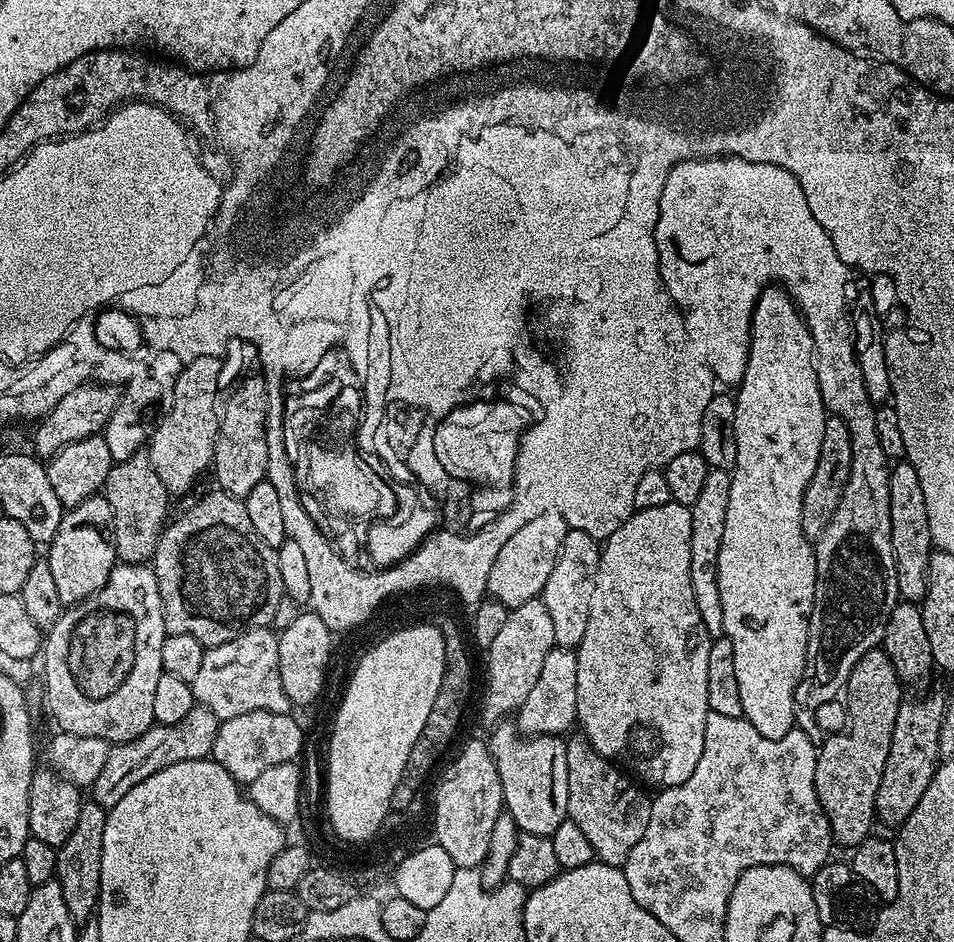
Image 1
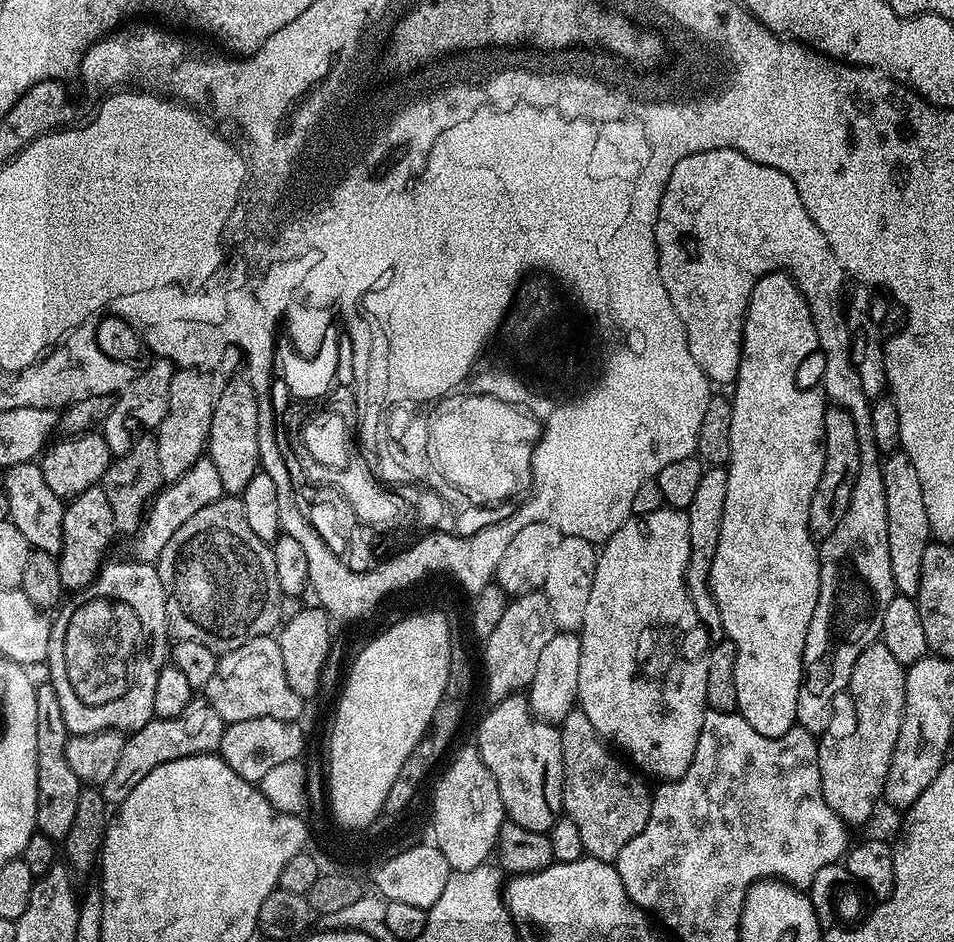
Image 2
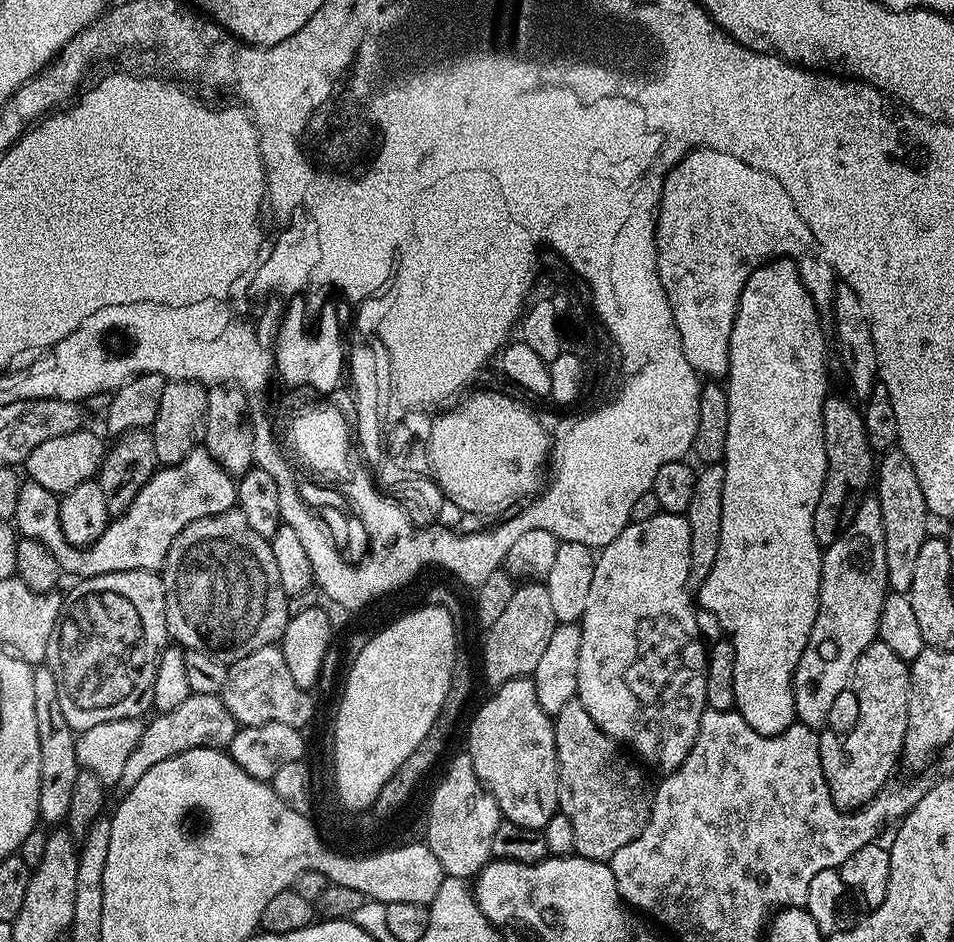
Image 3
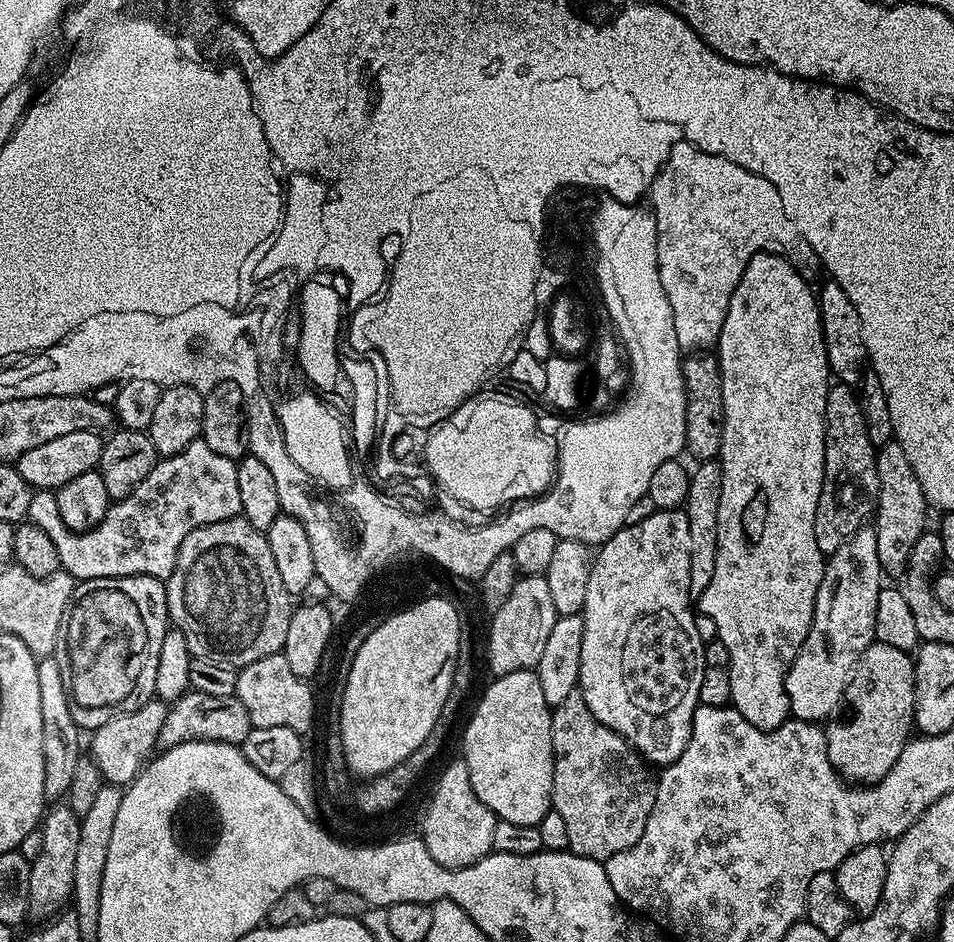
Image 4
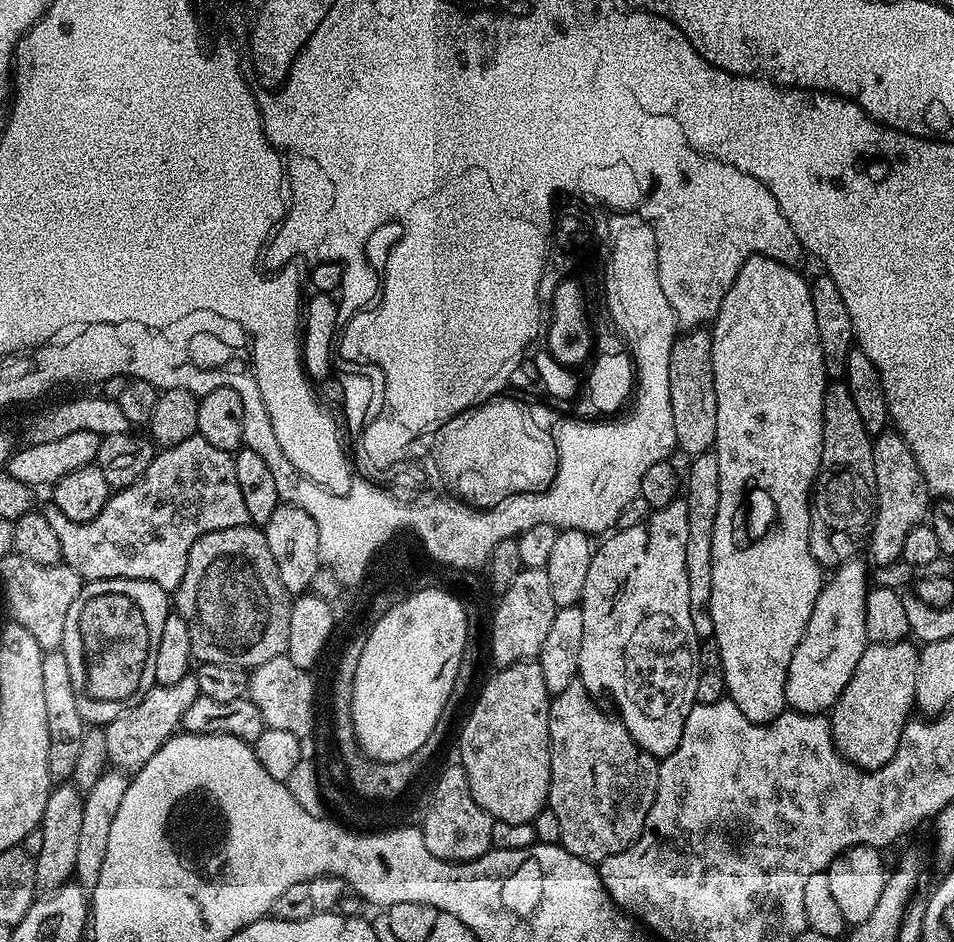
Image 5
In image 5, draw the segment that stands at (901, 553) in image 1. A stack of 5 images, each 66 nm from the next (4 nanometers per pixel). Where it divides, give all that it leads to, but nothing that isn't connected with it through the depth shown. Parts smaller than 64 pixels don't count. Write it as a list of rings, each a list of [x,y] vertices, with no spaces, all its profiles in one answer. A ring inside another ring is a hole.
[[[889,430],[875,437],[872,453],[876,479],[876,514],[870,529],[871,563],[892,564],[903,557],[906,536],[919,524],[925,523],[930,512],[930,493],[910,446],[899,432]]]

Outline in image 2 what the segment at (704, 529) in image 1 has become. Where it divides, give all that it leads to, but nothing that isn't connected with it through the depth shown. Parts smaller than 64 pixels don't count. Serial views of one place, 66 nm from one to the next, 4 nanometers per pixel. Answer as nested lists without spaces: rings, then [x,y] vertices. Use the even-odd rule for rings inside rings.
[[[705,467],[702,483],[698,485],[694,499],[686,509],[690,522],[690,558],[686,570],[686,586],[694,602],[694,610],[698,610],[698,618],[706,630],[709,641],[712,642],[725,639],[722,614],[718,610],[718,602],[714,602],[708,579],[710,578],[710,566],[714,562],[714,550],[718,550],[718,534],[722,534],[722,506],[726,506],[727,477],[727,471],[723,467]]]

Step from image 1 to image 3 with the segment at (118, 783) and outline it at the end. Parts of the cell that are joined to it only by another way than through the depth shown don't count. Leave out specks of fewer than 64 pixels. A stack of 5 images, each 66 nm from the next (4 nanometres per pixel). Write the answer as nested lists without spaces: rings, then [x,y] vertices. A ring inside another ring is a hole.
[[[193,692],[192,695],[186,698],[186,702],[179,703],[178,706],[175,706],[169,712],[162,712],[153,715],[153,717],[152,721],[149,719],[145,723],[142,738],[138,742],[138,746],[134,746],[134,751],[130,753],[130,759],[126,762],[125,769],[122,770],[122,778],[118,785],[121,793],[128,792],[134,786],[138,786],[138,781],[153,766],[158,766],[158,762],[166,762],[166,758],[174,758],[186,750],[194,750],[195,748],[227,749],[228,743],[234,738],[238,727],[234,715],[230,714],[230,710],[224,704],[224,697],[220,694],[198,694]]]

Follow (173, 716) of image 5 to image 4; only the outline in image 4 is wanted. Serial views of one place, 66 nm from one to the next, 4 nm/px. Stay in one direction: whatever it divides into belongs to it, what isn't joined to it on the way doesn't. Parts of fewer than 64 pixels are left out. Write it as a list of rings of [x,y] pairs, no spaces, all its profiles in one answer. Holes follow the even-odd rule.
[[[153,698],[138,710],[110,718],[110,722],[98,726],[91,733],[90,755],[107,783],[127,786],[140,775],[149,757],[148,751],[157,745],[158,730],[162,730],[162,722],[166,722],[168,710],[169,705],[165,701]]]

